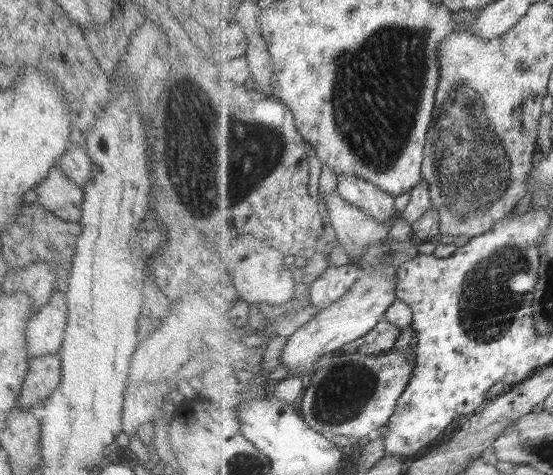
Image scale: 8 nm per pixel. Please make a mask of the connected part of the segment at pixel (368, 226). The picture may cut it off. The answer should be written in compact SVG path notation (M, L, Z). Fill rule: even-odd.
M339 192L322 194L330 220L338 236L338 243L348 249L351 262L361 266L359 257L367 245L383 242L389 236L389 223L375 221L368 214L343 199Z

